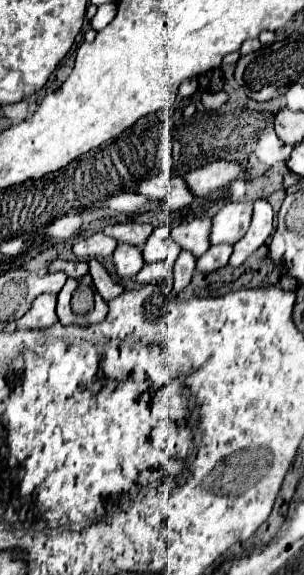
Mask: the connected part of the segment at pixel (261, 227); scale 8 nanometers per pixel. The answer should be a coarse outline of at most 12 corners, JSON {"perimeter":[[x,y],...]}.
{"perimeter":[[257,199],[249,231],[233,245],[239,267],[273,233],[273,209]]}

